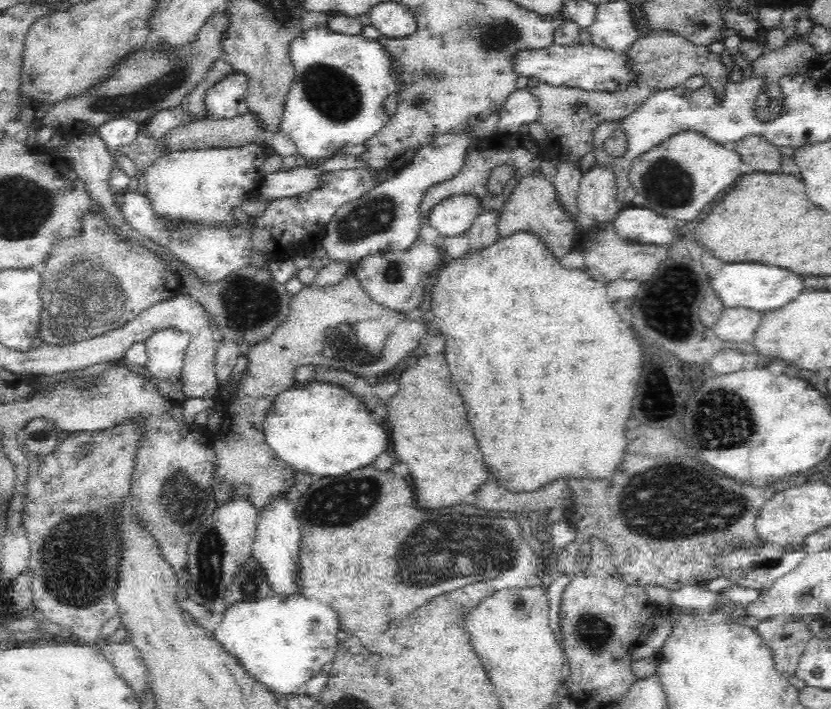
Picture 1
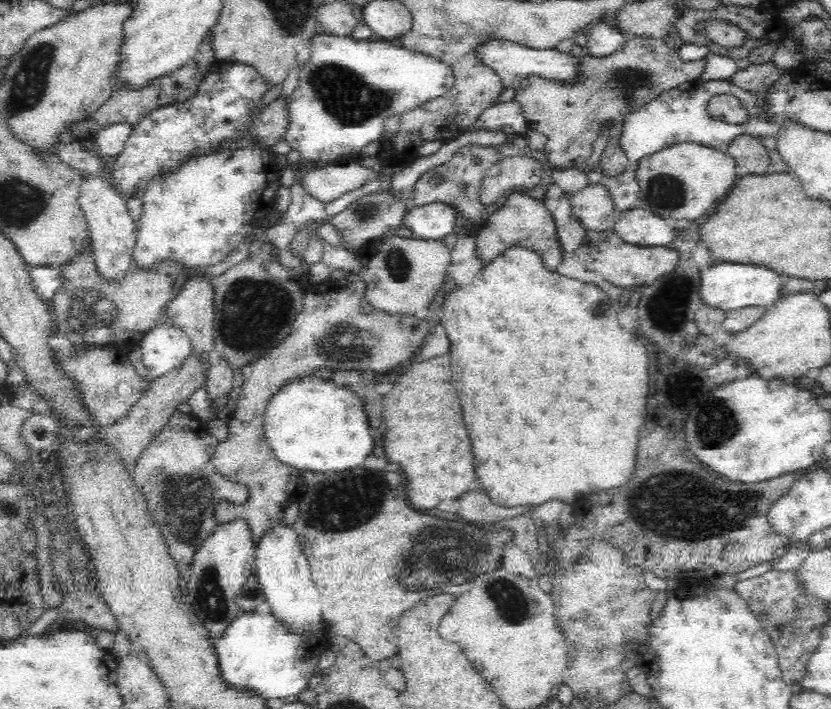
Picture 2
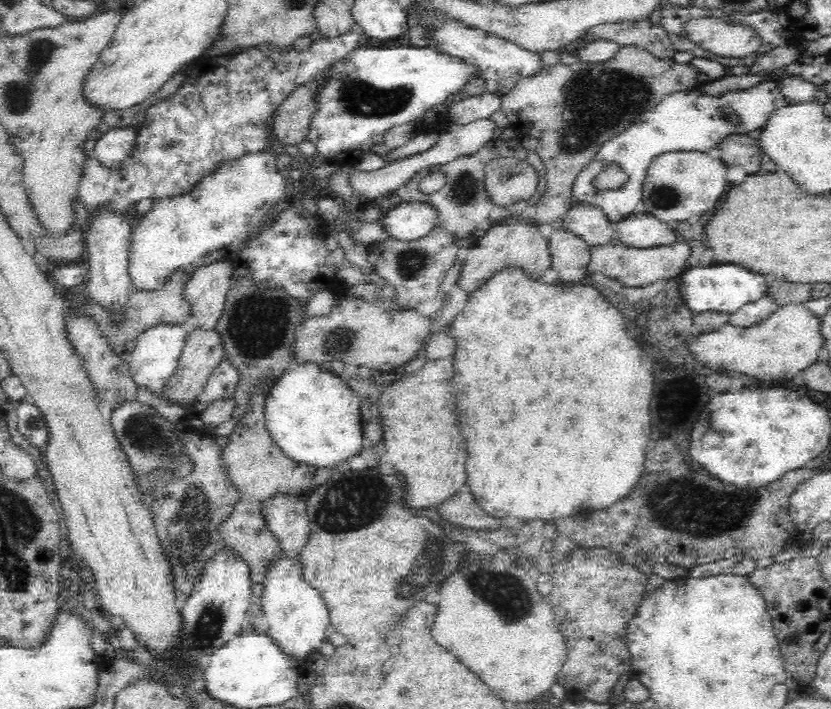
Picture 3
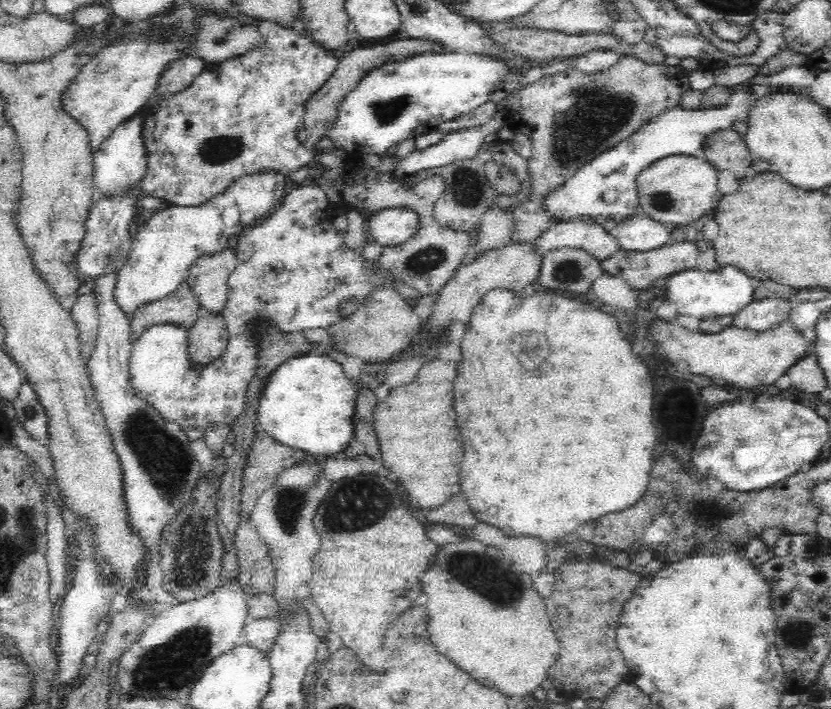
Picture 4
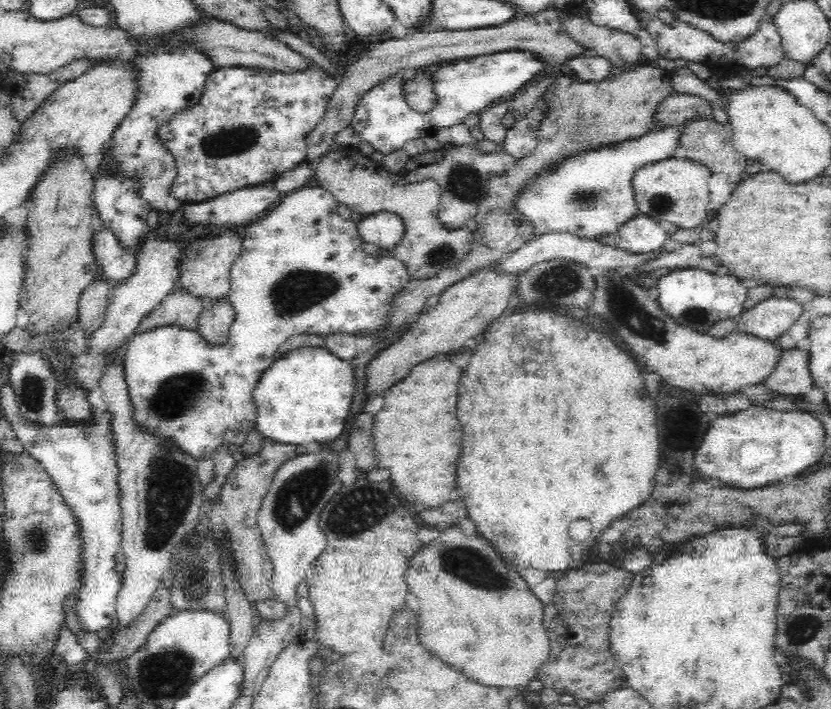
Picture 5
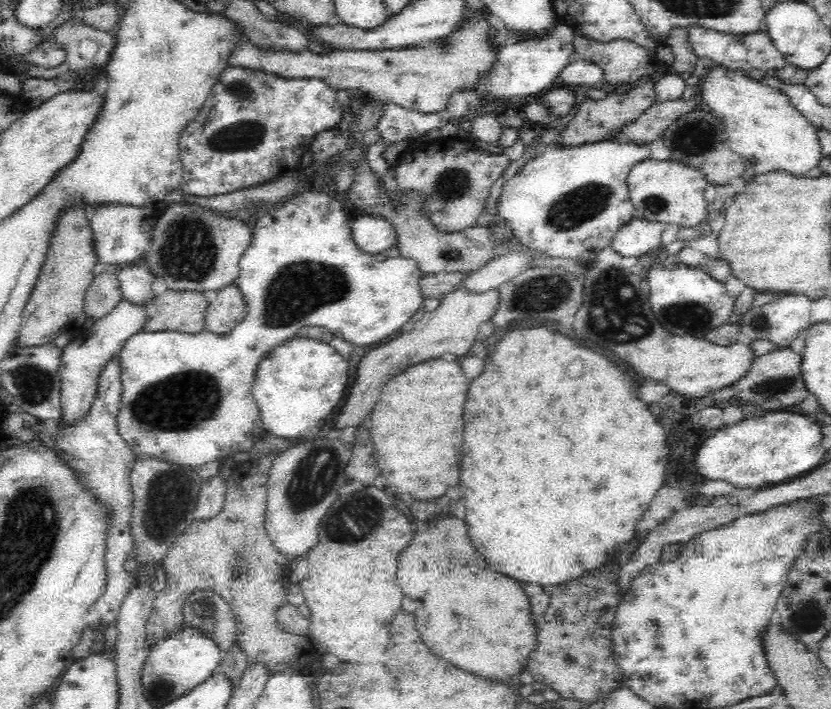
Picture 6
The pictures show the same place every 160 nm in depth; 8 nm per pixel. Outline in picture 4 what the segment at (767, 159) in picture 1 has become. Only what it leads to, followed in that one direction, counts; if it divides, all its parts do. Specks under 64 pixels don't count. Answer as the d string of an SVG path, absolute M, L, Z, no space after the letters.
M733 129L712 134L701 155L716 167L716 171L732 170L740 179L744 179L746 168L752 166L751 151L744 136Z

